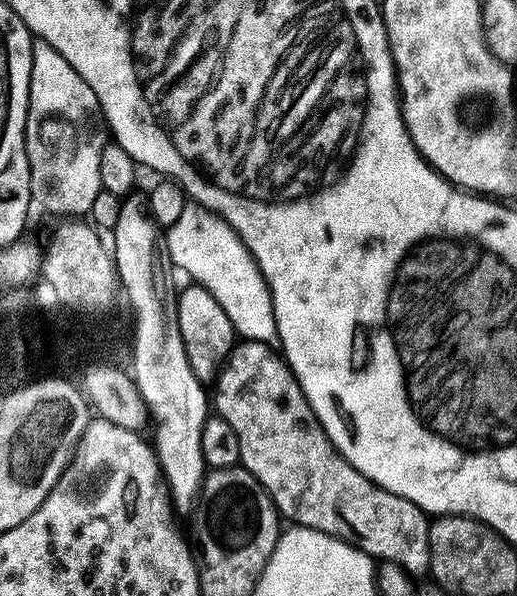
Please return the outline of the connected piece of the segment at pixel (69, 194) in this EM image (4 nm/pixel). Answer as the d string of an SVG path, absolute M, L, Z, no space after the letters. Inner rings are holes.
M45 39L32 41L32 72L24 148L30 165L33 204L60 217L84 217L102 190L98 161L106 142L100 102L86 81ZM100 127L101 131L100 132Z

